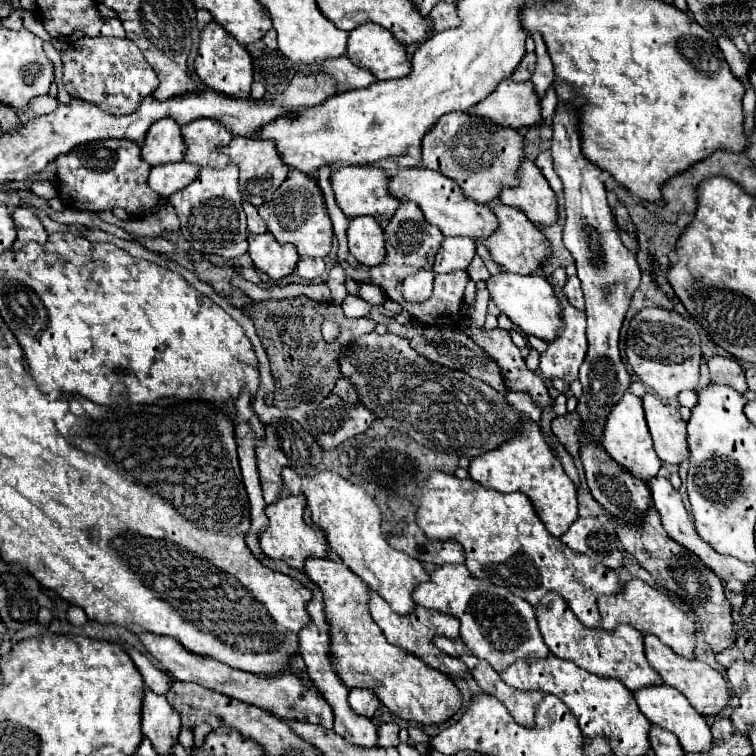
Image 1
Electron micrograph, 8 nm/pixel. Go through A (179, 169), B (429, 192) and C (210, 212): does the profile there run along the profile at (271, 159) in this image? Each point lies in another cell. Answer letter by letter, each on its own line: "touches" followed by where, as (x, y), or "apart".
A: apart
B: apart
C: touches (238, 178)

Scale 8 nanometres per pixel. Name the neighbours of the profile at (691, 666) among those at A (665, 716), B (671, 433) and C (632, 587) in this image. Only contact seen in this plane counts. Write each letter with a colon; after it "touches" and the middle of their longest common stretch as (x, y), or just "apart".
A: touches (685, 697)
B: apart
C: touches (668, 646)

